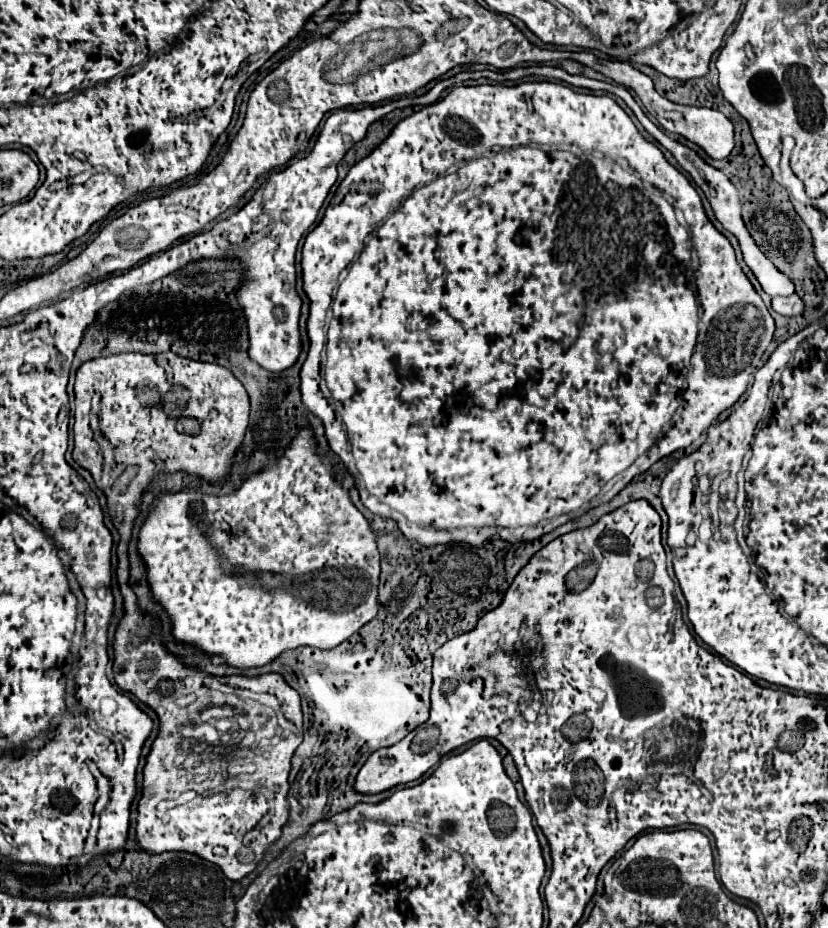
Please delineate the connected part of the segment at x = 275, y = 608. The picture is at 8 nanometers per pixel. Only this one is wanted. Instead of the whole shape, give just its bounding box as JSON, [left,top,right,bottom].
[139,430,379,668]

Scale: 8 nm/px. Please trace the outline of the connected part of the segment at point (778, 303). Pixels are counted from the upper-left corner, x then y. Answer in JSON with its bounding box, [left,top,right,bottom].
[771,293,805,316]

